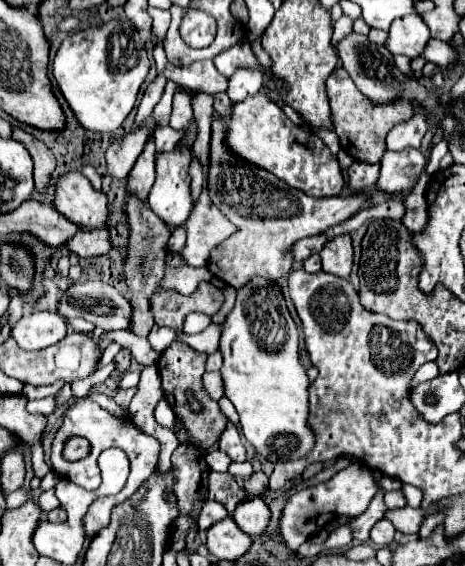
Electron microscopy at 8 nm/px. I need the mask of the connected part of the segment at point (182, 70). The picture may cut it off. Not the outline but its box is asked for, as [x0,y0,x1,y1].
[163,61,227,95]

